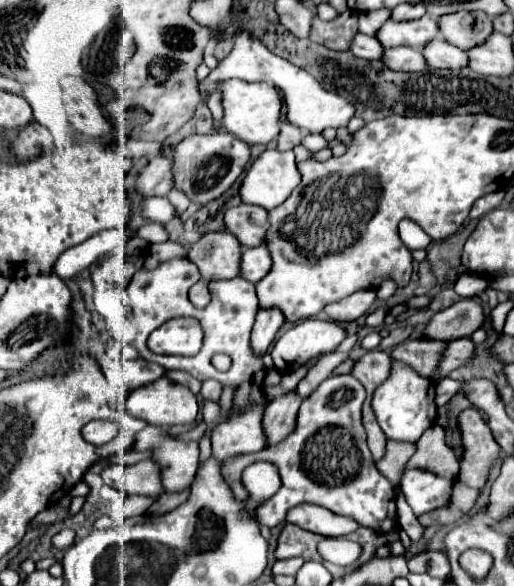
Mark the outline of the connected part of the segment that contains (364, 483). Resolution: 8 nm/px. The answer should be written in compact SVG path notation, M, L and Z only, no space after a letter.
M351 374L329 376L327 380L323 380L317 386L317 390L307 400L303 400L303 404L299 408L299 416L297 416L299 424L297 424L295 432L291 436L287 436L287 440L283 440L283 442L275 444L275 446L267 446L265 450L259 450L257 454L239 456L239 460L231 460L231 464L227 464L229 468L221 468L223 478L231 484L234 498L245 500L248 492L243 486L239 486L239 478L241 478L243 468L247 468L247 466L251 466L253 462L259 462L259 460L265 460L265 462L271 462L271 464L277 466L279 476L281 476L281 488L255 510L257 522L261 526L275 528L275 526L285 522L285 516L293 506L317 504L317 506L329 508L335 514L353 518L359 526L375 528L379 534L387 534L387 532L393 532L393 530L399 528L397 514L395 514L395 488L375 468L373 456L371 456L371 452L367 448L367 434L365 434L361 418L359 418L363 400L365 400L365 388L357 378L353 378Z

